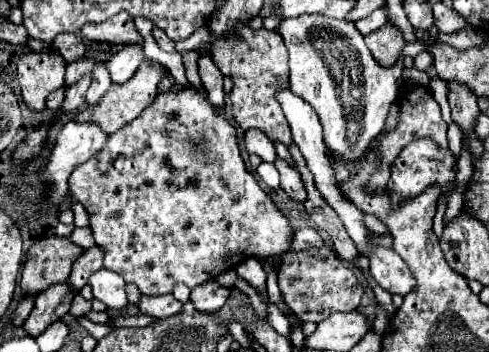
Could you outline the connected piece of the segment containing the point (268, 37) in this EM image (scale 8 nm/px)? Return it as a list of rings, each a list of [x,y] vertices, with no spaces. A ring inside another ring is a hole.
[[[244,29],[240,37],[244,37],[240,45],[232,45],[232,41],[220,41],[220,45],[216,45],[216,51],[214,51],[216,67],[226,77],[232,77],[232,83],[234,83],[230,93],[234,121],[244,131],[256,127],[264,131],[270,141],[278,141],[290,147],[292,133],[284,117],[284,111],[276,101],[276,91],[290,87],[288,85],[288,49],[276,31]]]

